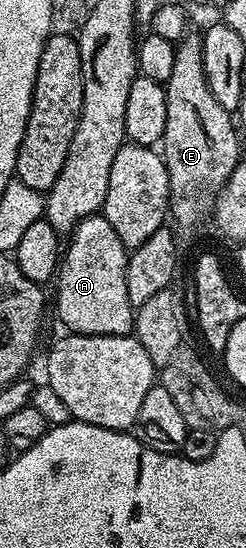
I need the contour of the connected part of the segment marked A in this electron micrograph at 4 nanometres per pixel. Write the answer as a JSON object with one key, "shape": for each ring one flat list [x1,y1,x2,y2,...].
{"shape":[[103,215,83,219,68,234,55,278,57,317,69,333,129,335,135,307,127,299,127,250]]}

